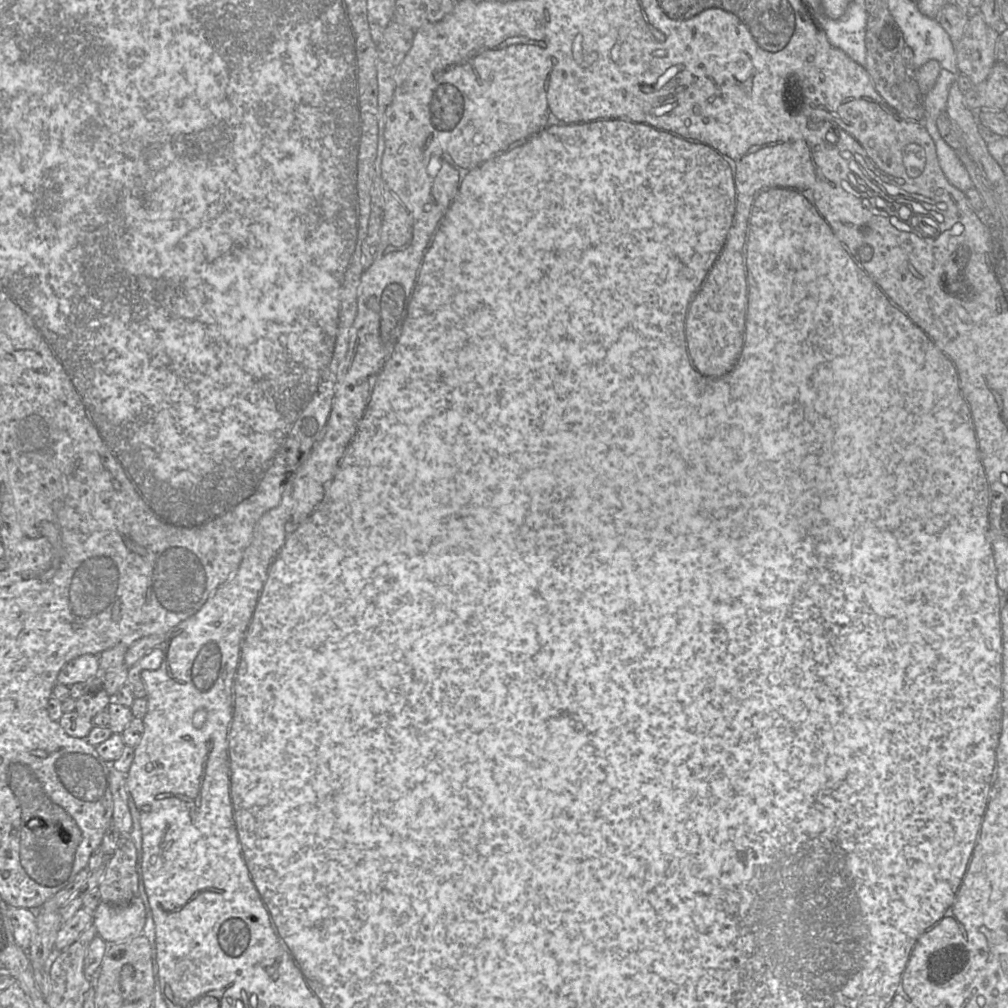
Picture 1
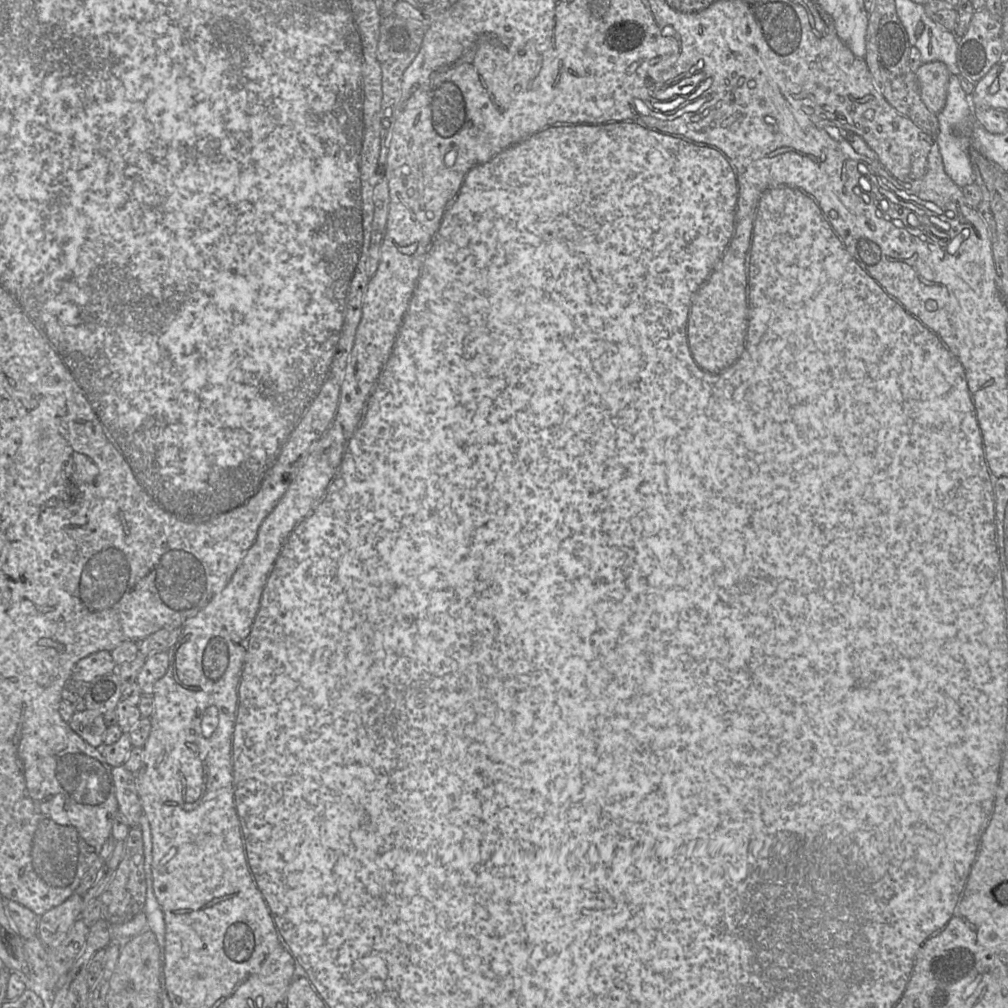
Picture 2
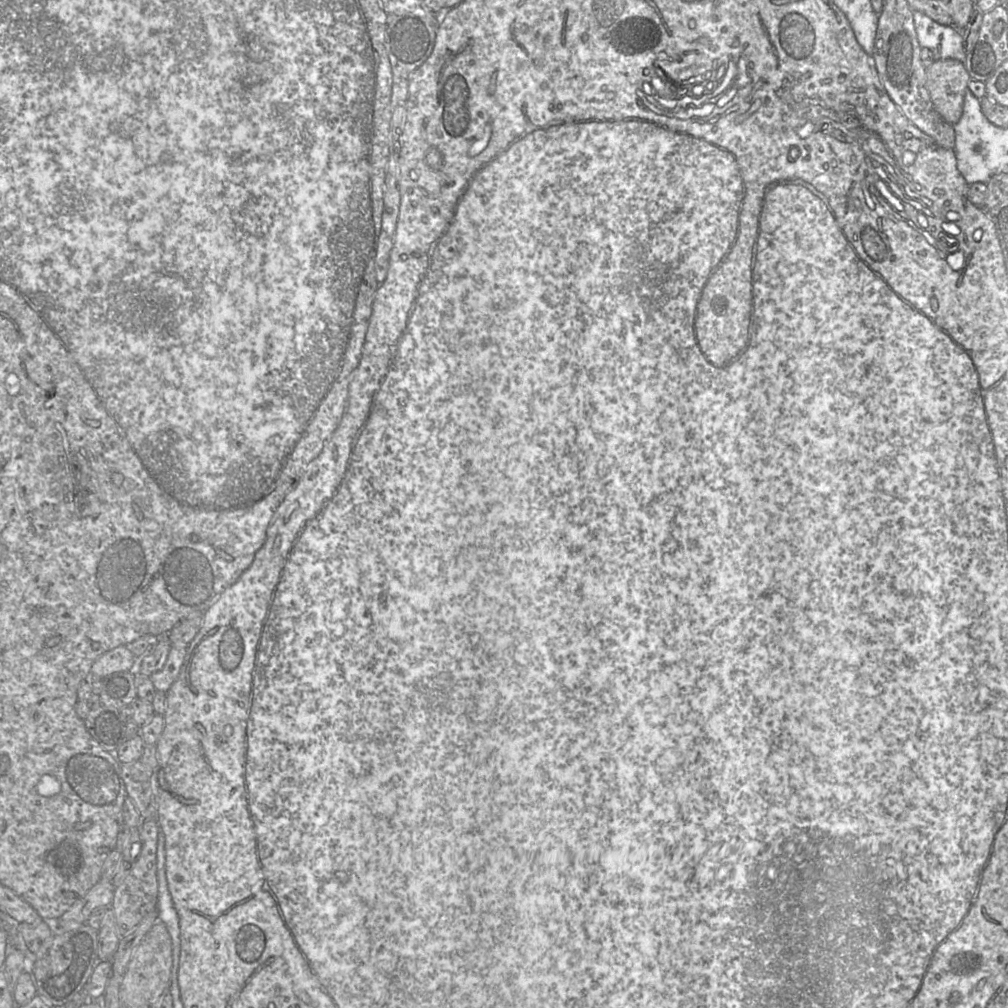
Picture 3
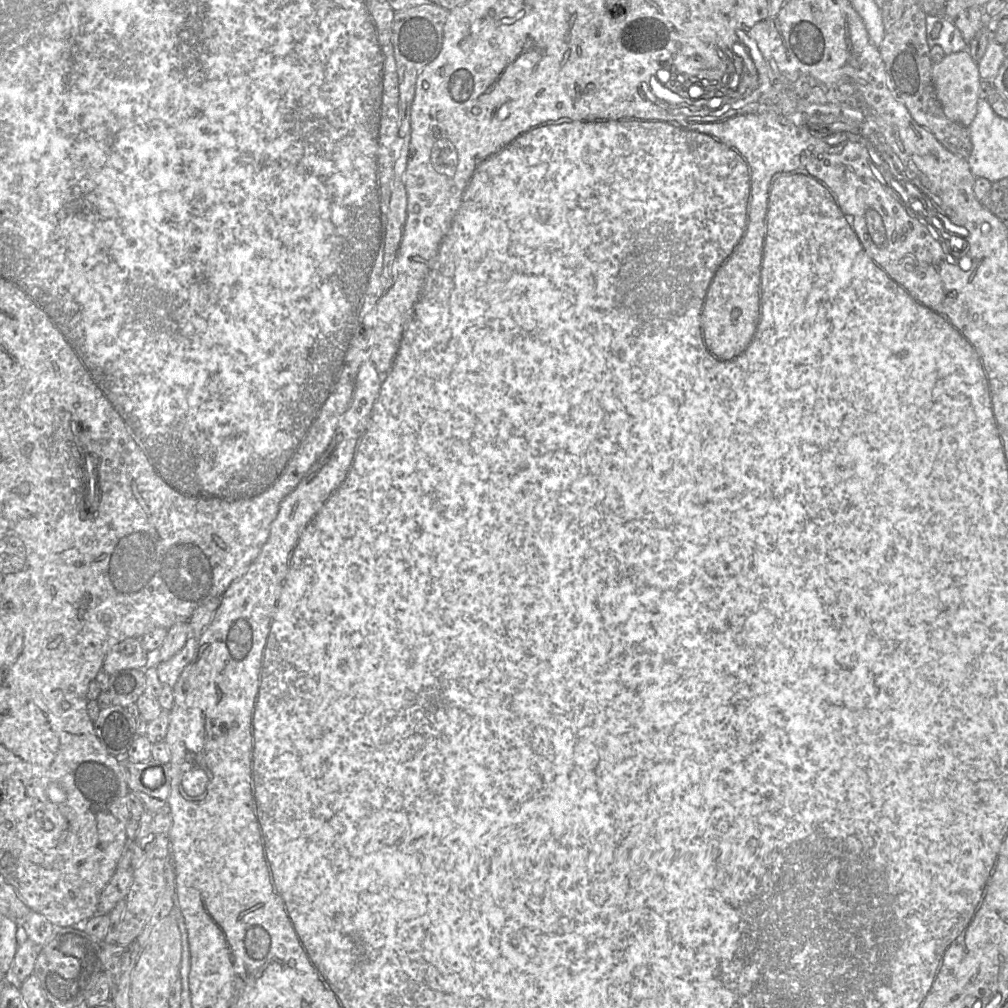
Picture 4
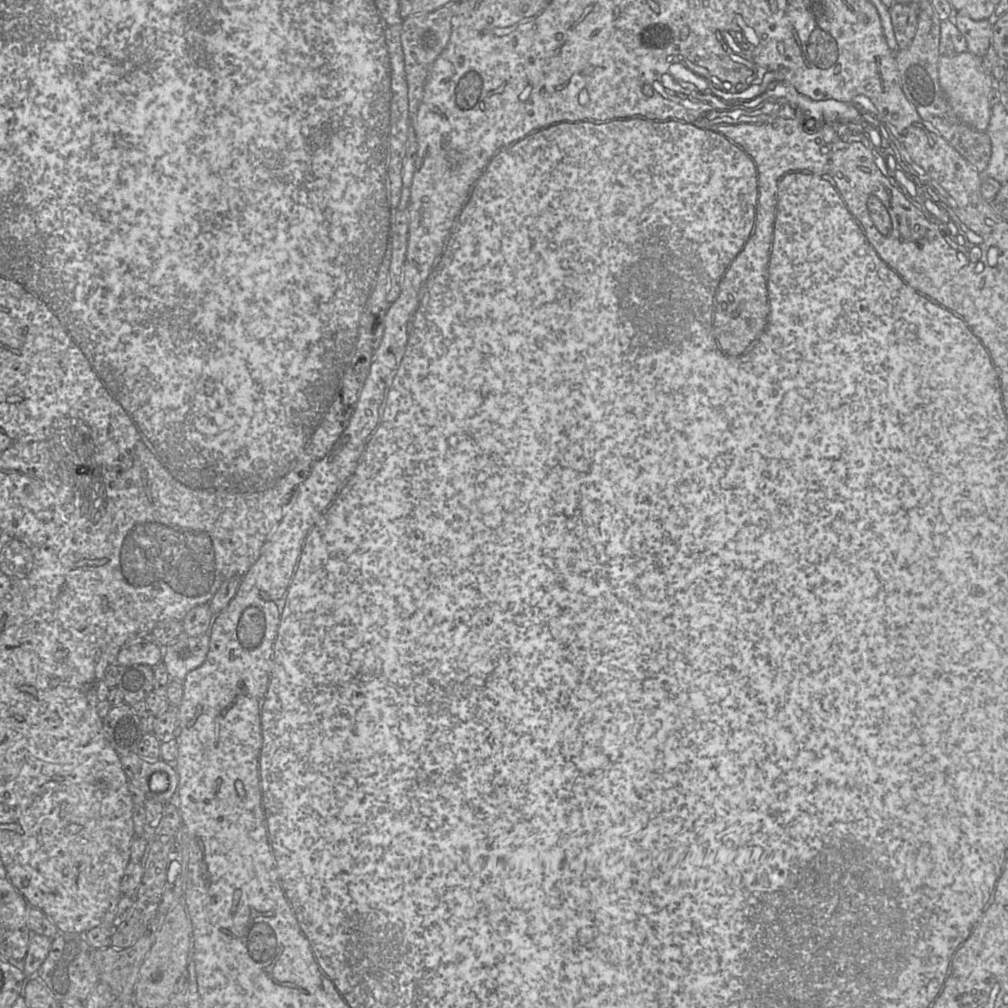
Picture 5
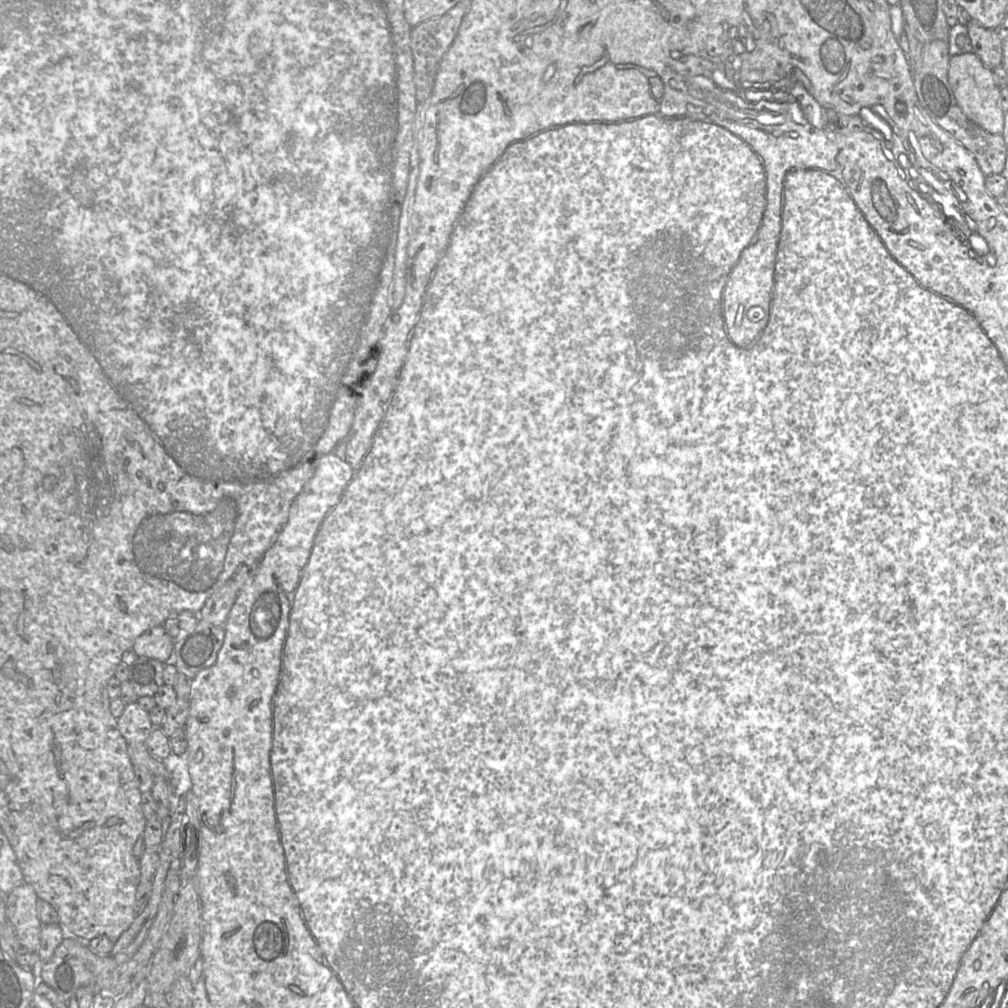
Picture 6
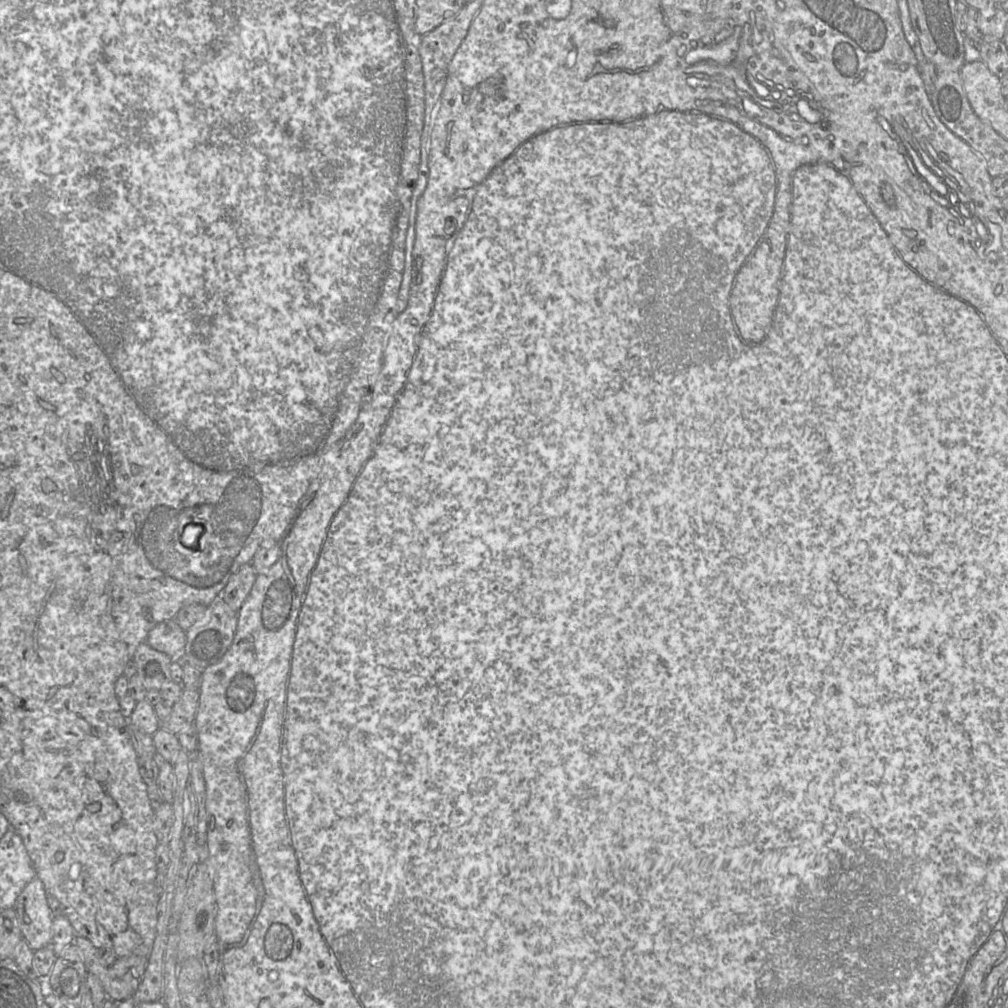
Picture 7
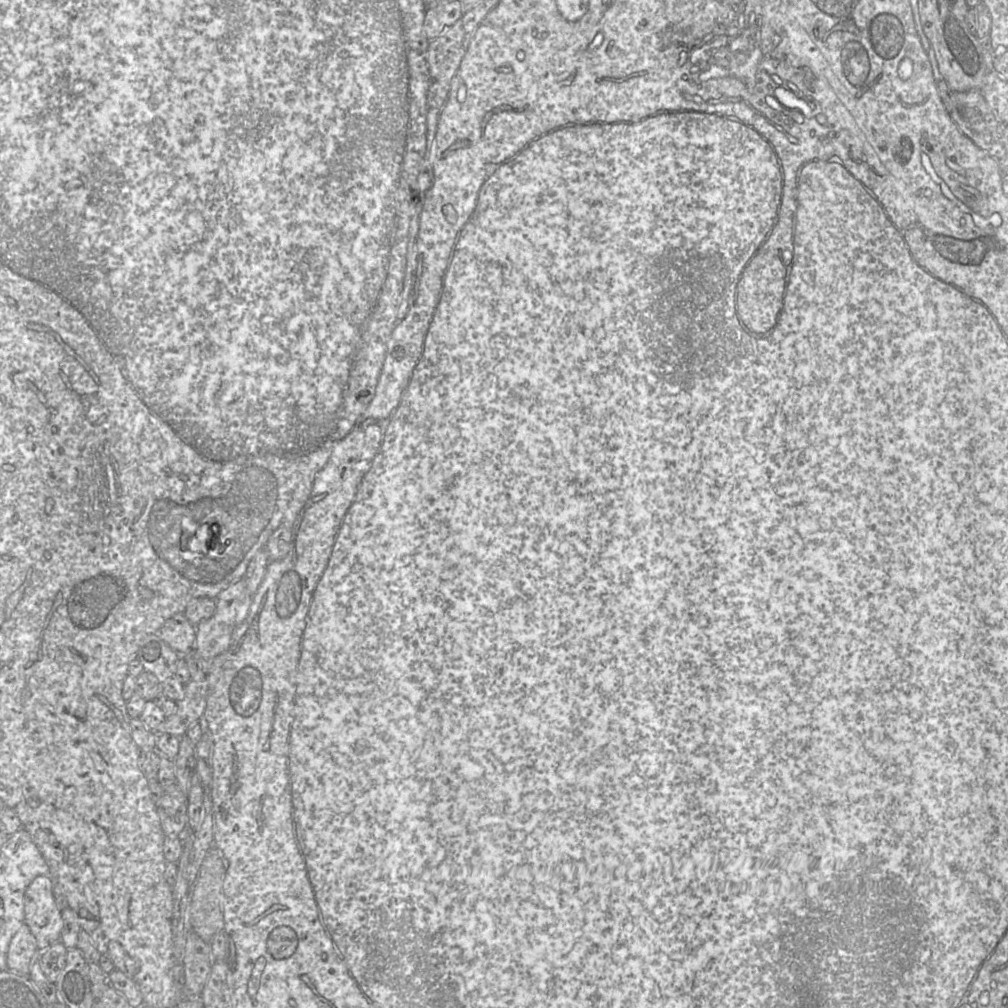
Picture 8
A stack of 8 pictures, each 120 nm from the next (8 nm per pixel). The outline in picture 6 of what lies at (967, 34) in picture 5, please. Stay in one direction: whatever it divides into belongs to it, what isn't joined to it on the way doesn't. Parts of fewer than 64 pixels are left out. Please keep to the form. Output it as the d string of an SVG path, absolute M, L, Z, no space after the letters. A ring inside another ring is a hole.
M972 19L966 27L973 52L979 57L983 65L989 70L1001 65L1002 43L997 30L984 28Z

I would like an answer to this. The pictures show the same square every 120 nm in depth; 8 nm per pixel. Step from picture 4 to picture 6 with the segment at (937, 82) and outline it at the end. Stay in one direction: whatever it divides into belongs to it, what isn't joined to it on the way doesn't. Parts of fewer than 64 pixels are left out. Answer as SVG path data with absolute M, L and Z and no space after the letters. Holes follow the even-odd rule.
M971 52L949 59L948 80L963 113L979 127L992 134L1002 134L1005 112L1000 107L1000 87L992 70L986 68L979 57Z

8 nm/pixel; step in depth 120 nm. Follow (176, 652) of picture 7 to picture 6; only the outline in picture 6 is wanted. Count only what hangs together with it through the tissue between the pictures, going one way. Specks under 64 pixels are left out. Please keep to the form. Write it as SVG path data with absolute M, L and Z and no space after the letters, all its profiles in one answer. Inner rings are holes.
M163 626L153 627L141 634L134 642L132 651L138 656L156 659L164 664L172 660L174 640Z

